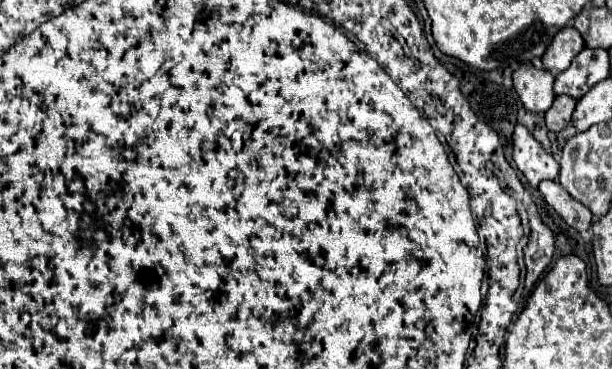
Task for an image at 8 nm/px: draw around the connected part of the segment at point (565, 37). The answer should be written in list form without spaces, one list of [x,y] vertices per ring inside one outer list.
[[[567,26],[563,28],[555,40],[551,40],[547,52],[543,54],[543,66],[553,72],[553,74],[559,74],[563,72],[571,60],[585,48],[585,42],[583,42],[583,36],[579,34],[577,28],[573,26]]]

